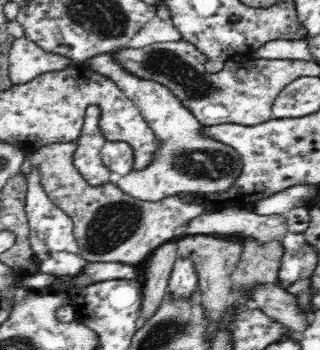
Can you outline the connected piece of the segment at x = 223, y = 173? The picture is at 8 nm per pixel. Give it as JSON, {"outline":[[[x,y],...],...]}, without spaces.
{"outline":[[[113,53],[87,59],[84,65],[112,80],[132,100],[158,140],[156,155],[148,167],[131,171],[116,185],[125,194],[139,200],[157,202],[177,194],[215,194],[231,189],[241,174],[241,155],[233,147],[201,133],[204,124],[181,103],[167,86],[145,80],[127,71],[113,59]]]}

